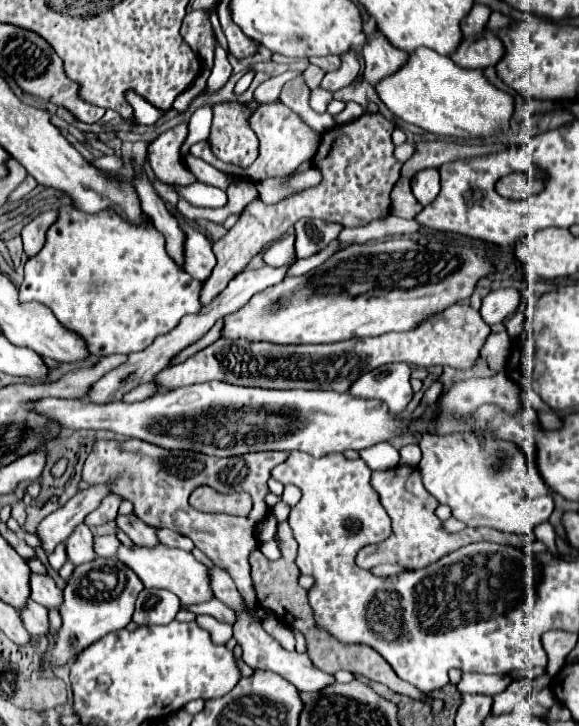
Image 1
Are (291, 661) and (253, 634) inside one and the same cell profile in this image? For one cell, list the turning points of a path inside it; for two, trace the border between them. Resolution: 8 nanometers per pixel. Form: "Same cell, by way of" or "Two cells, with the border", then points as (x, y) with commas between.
Same cell, by way of (270, 650)

